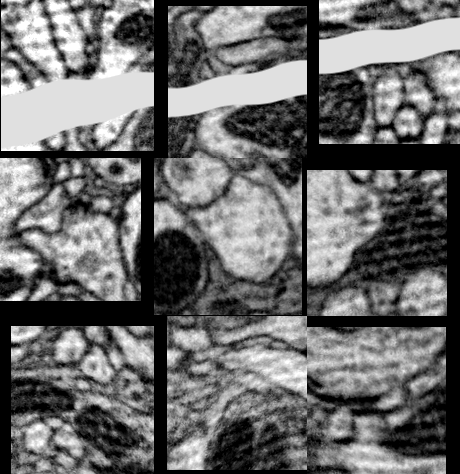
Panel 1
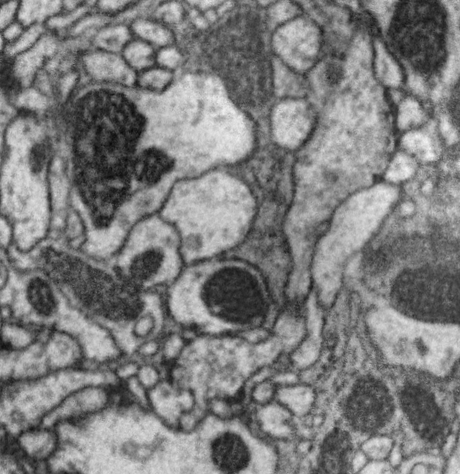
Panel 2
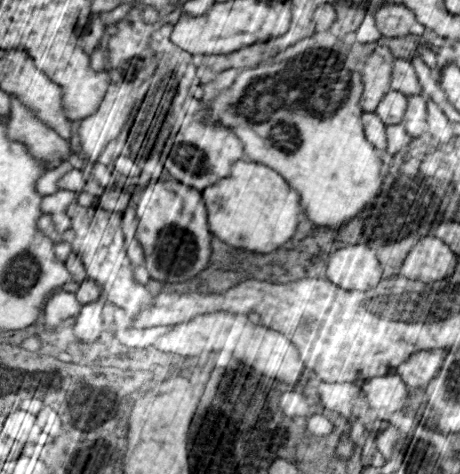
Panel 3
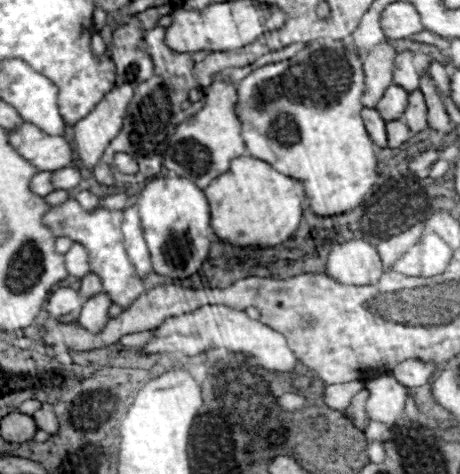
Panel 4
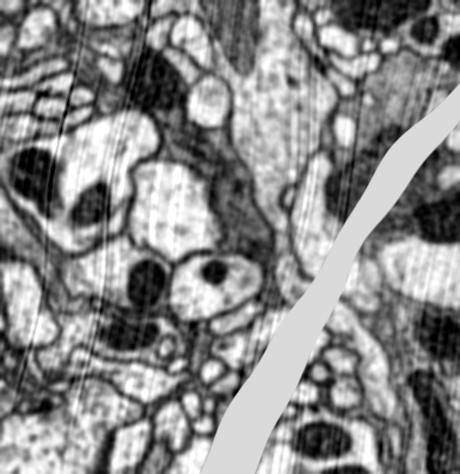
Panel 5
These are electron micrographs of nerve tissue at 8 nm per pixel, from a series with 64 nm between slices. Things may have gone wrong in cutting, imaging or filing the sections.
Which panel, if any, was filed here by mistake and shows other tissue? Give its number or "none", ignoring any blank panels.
none

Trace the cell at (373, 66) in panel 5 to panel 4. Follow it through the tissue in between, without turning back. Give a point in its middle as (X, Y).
(358, 407)

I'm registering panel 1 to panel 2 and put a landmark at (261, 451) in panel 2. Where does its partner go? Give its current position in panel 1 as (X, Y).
(39, 330)

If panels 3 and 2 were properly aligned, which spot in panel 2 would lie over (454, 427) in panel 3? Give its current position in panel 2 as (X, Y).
(459, 53)

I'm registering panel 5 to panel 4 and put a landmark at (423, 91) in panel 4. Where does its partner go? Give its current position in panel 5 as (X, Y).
(40, 81)

